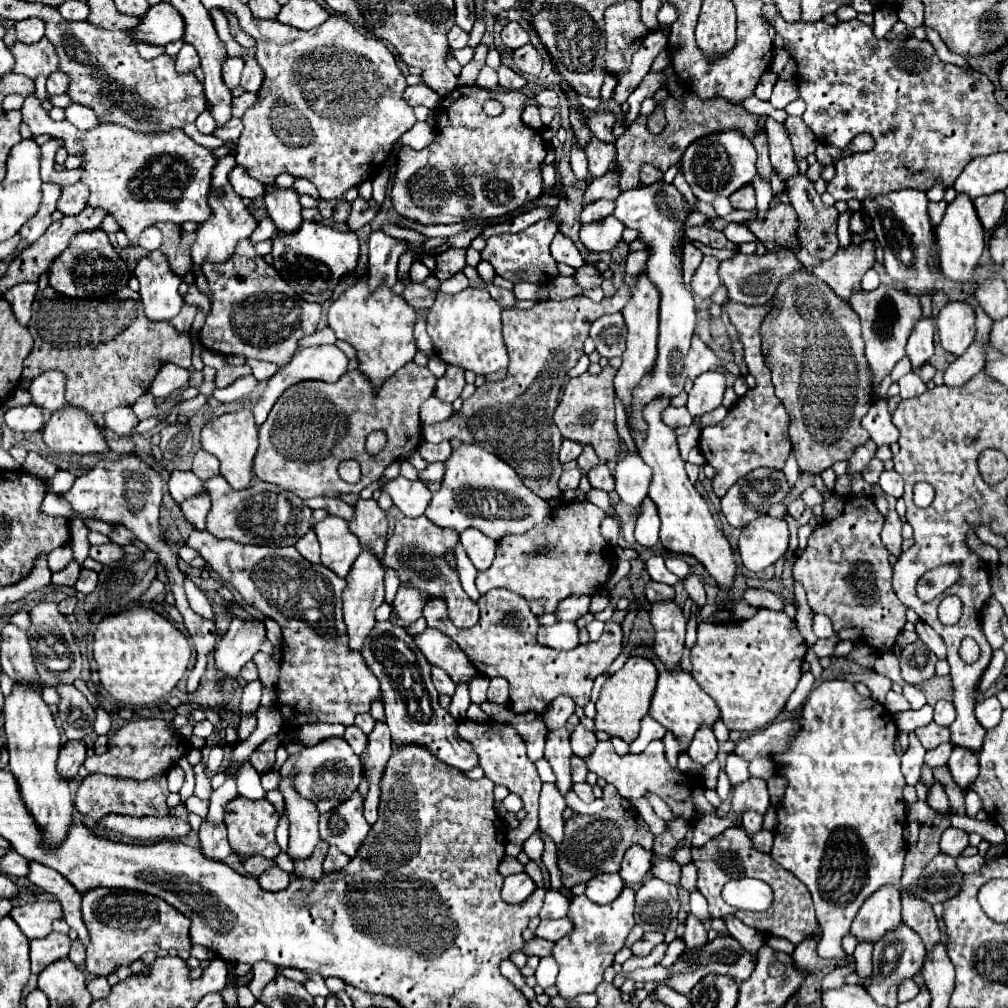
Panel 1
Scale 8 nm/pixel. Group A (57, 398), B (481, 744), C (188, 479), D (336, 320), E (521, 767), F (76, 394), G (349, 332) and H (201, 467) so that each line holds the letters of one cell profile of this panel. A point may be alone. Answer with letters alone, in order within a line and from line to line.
A
B E
C
D G
F
H

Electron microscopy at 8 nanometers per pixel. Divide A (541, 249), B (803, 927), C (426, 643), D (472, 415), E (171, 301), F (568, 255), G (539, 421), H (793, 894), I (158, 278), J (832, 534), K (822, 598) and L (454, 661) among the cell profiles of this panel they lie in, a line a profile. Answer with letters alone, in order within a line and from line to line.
A
B H
C L
D G
E I
F
J K

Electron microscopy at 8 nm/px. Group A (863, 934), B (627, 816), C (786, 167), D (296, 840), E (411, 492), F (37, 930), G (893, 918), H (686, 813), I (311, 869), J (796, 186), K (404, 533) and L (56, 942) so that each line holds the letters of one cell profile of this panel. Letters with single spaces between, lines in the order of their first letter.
A G
B
C
D
E
F
H
I
J
K
L

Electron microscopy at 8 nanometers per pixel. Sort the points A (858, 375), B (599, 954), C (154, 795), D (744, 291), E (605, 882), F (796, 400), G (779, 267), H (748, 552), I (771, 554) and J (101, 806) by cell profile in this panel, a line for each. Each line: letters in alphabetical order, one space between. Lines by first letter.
A F
B
C J
D G
E
H I

